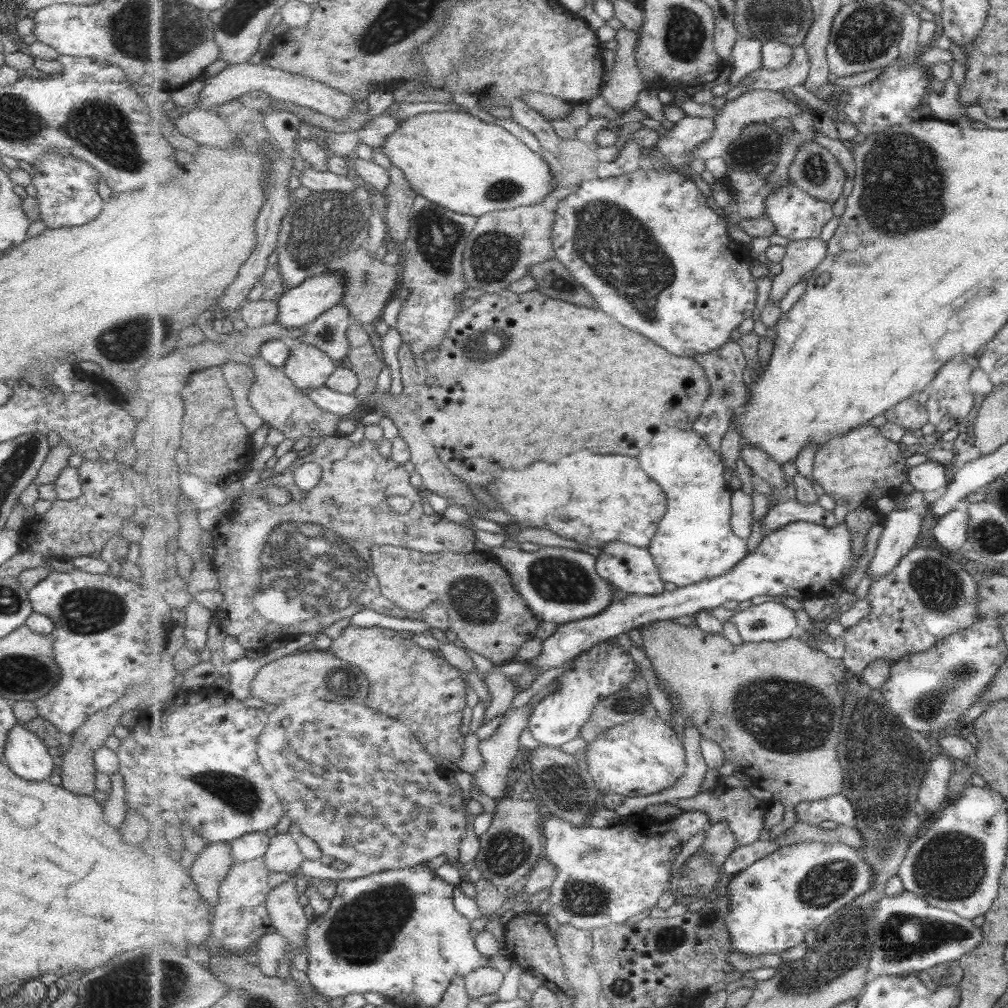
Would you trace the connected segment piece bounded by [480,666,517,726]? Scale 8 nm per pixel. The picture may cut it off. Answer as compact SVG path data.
M495 666L485 677L485 682L490 688L492 699L489 706L485 708L483 720L480 724L489 724L495 716L505 715L510 709L511 700L515 698L516 684L512 681L512 676L505 676L495 669Z

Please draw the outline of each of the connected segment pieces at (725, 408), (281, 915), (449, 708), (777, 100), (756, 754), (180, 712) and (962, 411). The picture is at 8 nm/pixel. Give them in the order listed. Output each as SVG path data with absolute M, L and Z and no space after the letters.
M729 340L722 348L705 355L698 355L696 360L705 369L709 382L712 383L712 394L705 402L705 409L694 422L692 429L704 435L704 439L709 443L709 446L721 453L722 440L732 426L734 414L740 412L749 399L749 396L747 396L748 388L743 382L747 360L743 356L741 346L737 342L732 342L732 340Z
M295 879L287 880L273 888L267 897L267 908L272 926L285 936L295 954L301 954L309 952L308 928L311 922L303 912L295 882Z
M349 625L342 633L332 640L327 649L339 658L358 666L369 679L371 692L367 706L373 706L373 710L381 710L385 714L393 714L393 718L401 718L413 734L424 743L424 747L433 755L433 758L442 767L458 771L457 760L463 756L463 744L465 735L461 734L461 722L463 722L463 710L467 708L468 681L462 670L453 666L437 652L419 646L412 638L403 638L399 631L390 628L357 628Z
M747 90L737 98L728 101L720 110L716 120L716 127L714 130L713 138L709 138L705 143L701 143L696 149L690 152L690 158L693 158L693 162L698 165L703 160L711 160L711 158L719 158L719 156L725 156L727 154L727 148L729 144L736 141L741 136L741 130L751 124L751 122L770 122L774 118L779 116L791 118L795 114L799 114L801 110L798 105L798 101L793 99L787 99L781 91L773 90Z
M660 620L655 621L652 623L647 623L646 625L643 625L640 628L641 637L642 637L642 644L645 648L645 654L650 659L650 662L652 664L652 668L654 671L656 671L656 674L658 674L658 678L663 678L663 682L668 686L668 692L672 692L673 695L670 696L672 698L672 710L675 710L673 708L673 702L680 702L676 708L680 708L680 710L684 710L682 713L684 716L686 716L686 722L687 720L692 720L696 726L699 726L699 732L701 733L702 738L708 738L709 740L714 740L715 742L719 743L719 746L722 748L722 750L725 753L726 762L733 765L734 770L739 770L743 773L750 773L754 779L755 782L762 783L769 792L774 794L783 804L785 807L794 807L797 806L800 802L803 801L812 801L812 800L821 800L827 797L832 797L833 795L841 794L842 796L846 795L846 789L843 787L843 766L841 766L841 760L839 760L840 751L839 751L839 734L841 734L841 728L843 728L843 724L841 724L841 720L843 720L843 706L845 706L844 701L844 695L840 694L840 690L844 689L844 686L846 685L846 678L848 677L848 674L846 674L846 666L843 662L842 658L829 658L825 652L821 650L815 650L811 646L809 646L806 642L803 642L800 638L797 638L796 636L793 636L791 638L788 638L784 641L763 641L759 643L750 643L750 642L744 642L743 644L740 644L737 646L736 644L733 644L726 636L722 634L711 634L708 632L705 632L701 627L699 627L697 624L694 626L687 626L687 625L681 625L677 622L673 622L673 620Z
M216 688L214 694L189 704L170 692L144 707L129 720L129 736L115 750L119 761L116 782L125 789L126 810L135 810L150 822L156 822L161 837L176 846L183 826L191 826L208 844L228 843L249 832L267 832L286 814L275 785L258 757L259 734L266 715L262 708L250 708L235 698L229 688Z
M953 359L947 366L941 366L936 380L929 386L931 390L925 406L937 434L942 434L959 422L963 422L963 418L969 414L973 403L973 396L968 385L969 376L970 366L963 359Z

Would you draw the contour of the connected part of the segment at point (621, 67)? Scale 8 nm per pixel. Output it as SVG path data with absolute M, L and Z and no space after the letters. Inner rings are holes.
M639 30L619 32L619 46L616 46L617 60L615 60L612 74L608 78L608 85L604 87L602 96L615 110L627 112L635 107L639 93L644 89L644 76L636 61L636 45Z

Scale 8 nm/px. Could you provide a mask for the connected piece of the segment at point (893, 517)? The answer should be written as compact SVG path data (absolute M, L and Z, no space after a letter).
M898 509L886 515L883 535L879 537L876 552L867 572L874 580L893 572L899 561L920 542L925 516L910 509Z

